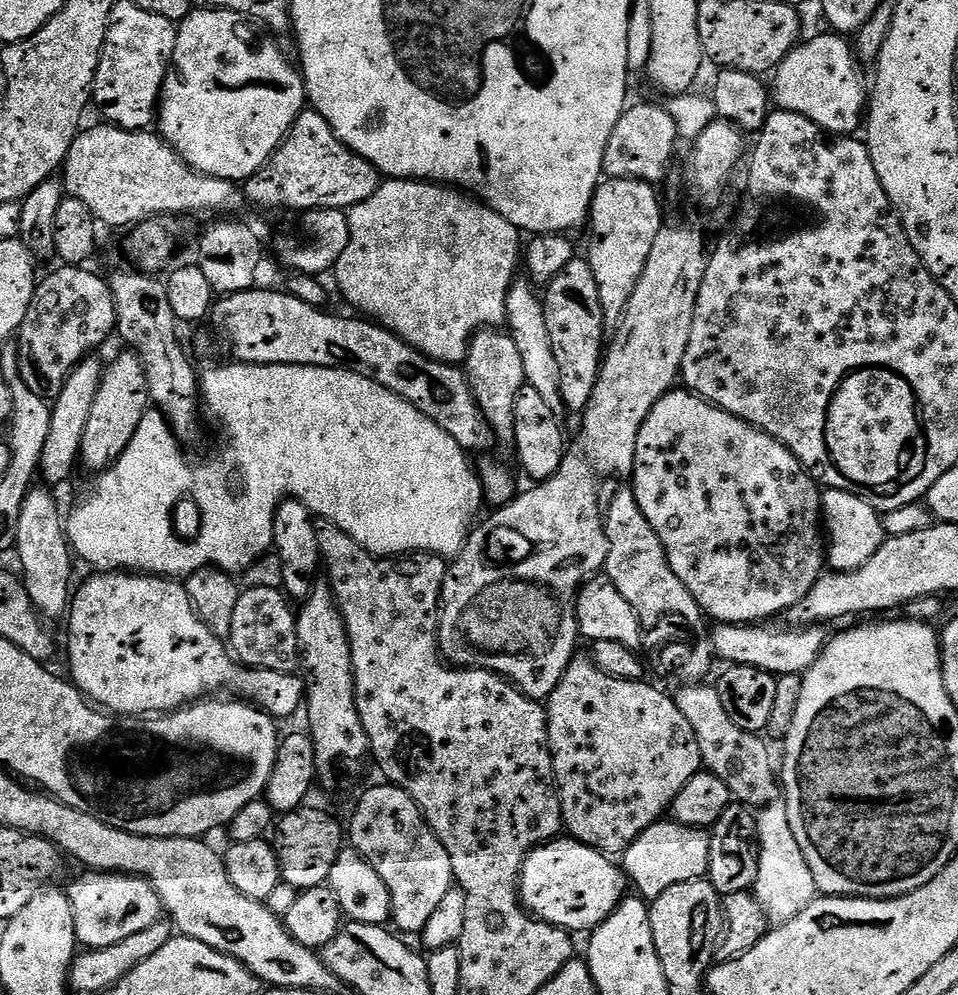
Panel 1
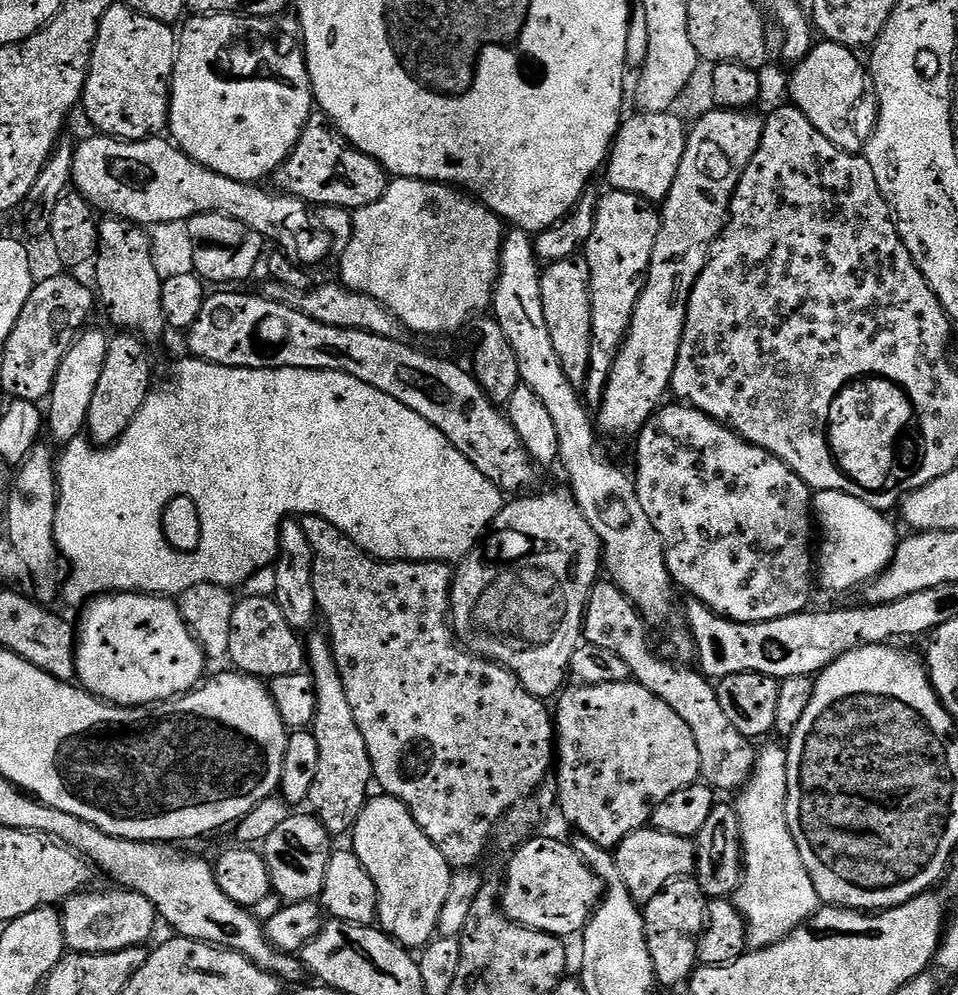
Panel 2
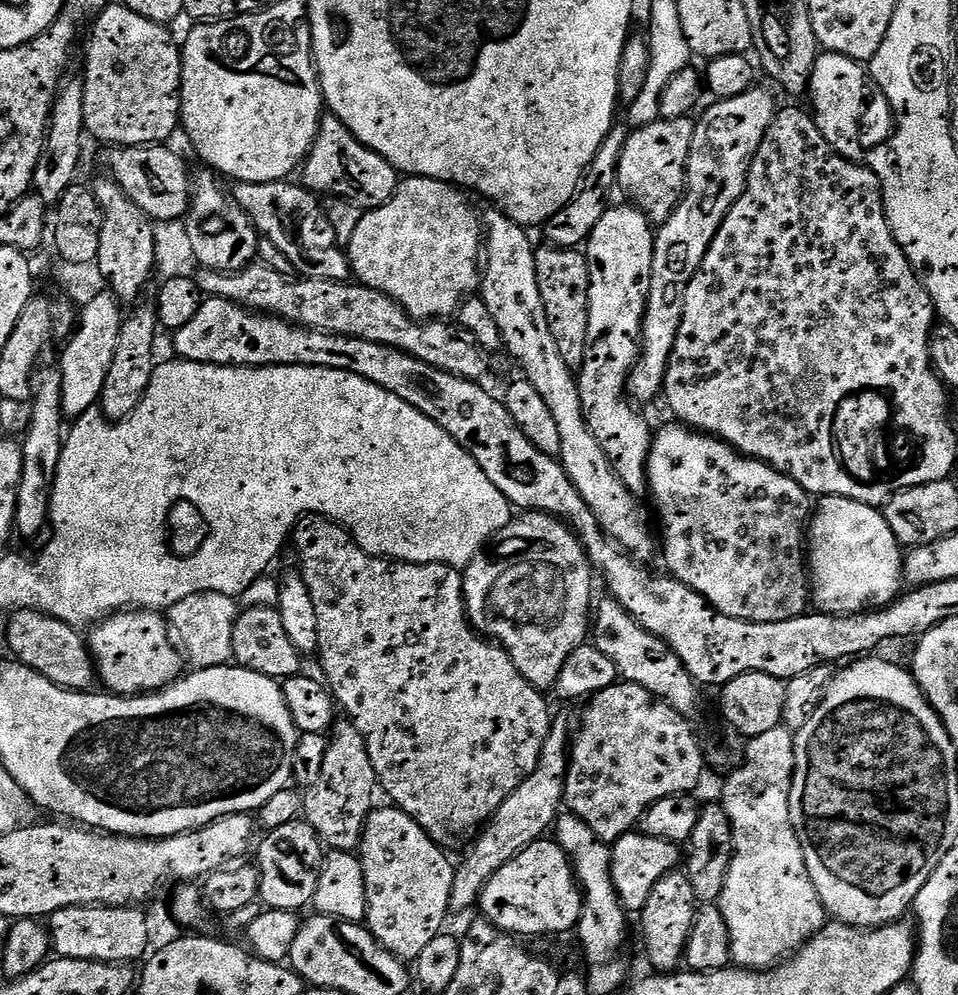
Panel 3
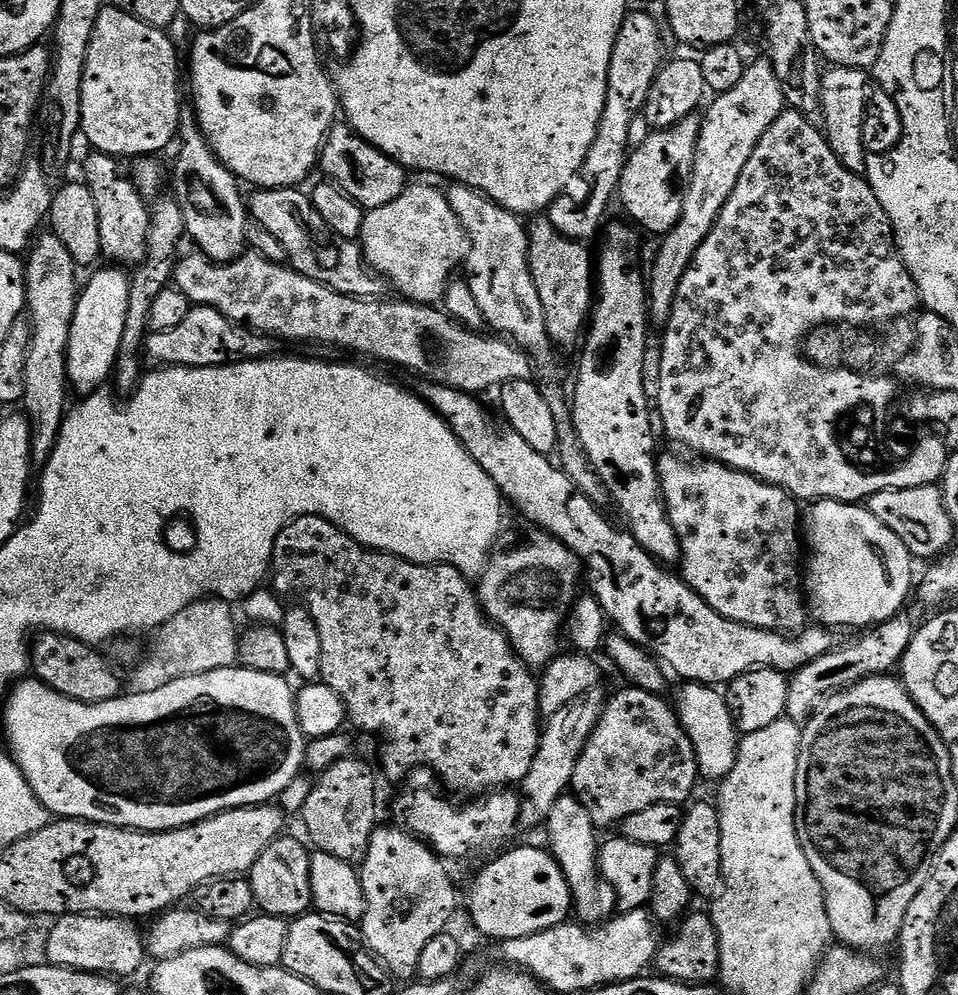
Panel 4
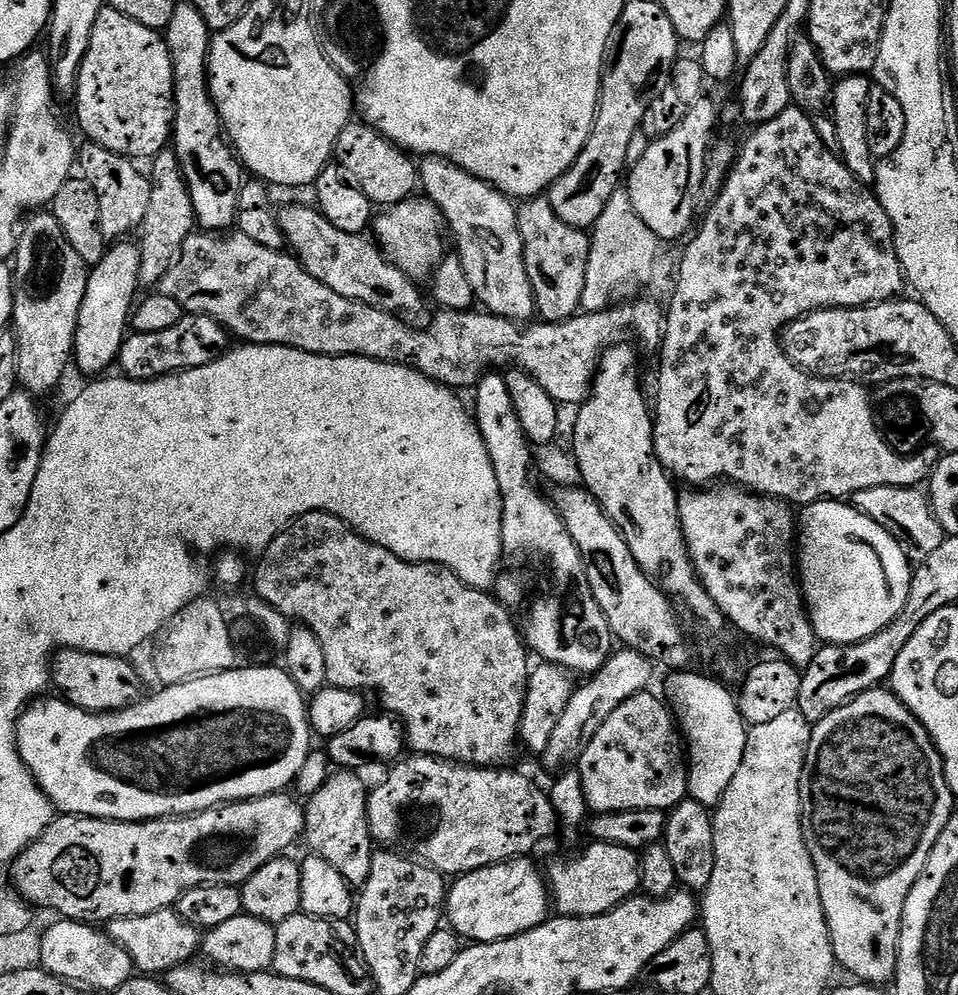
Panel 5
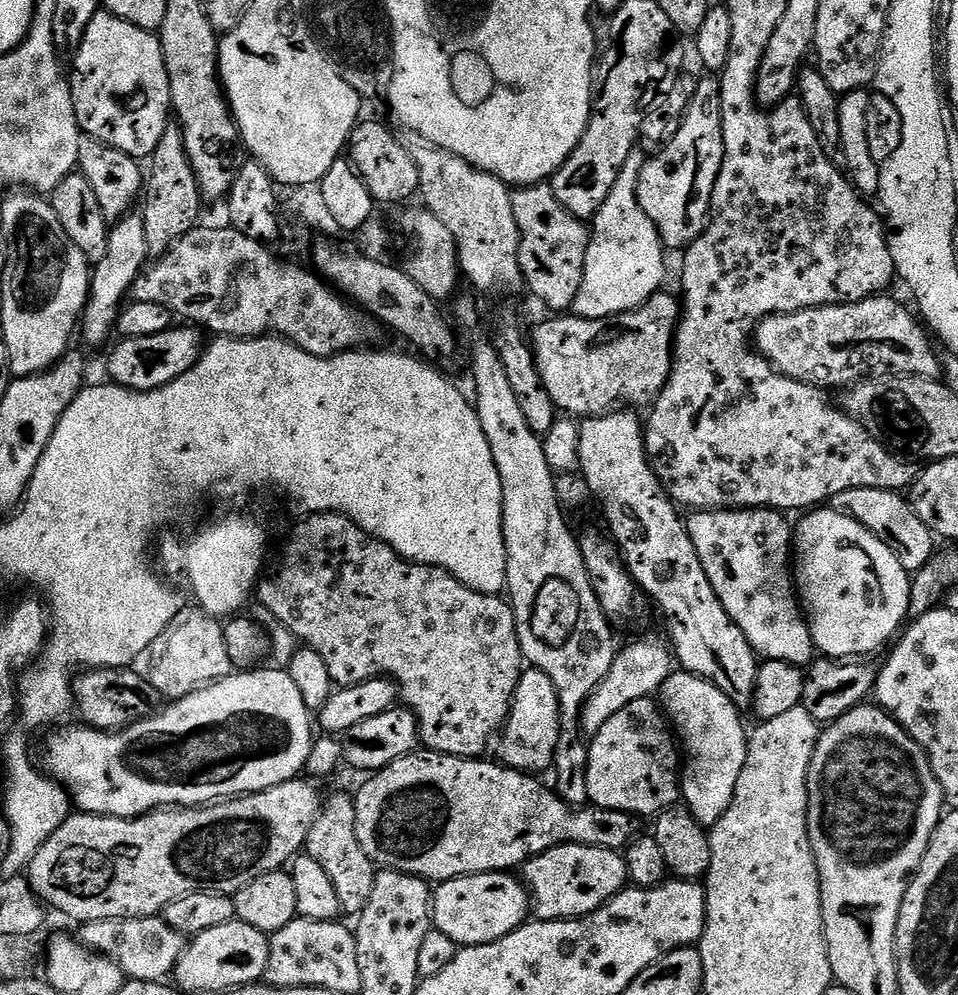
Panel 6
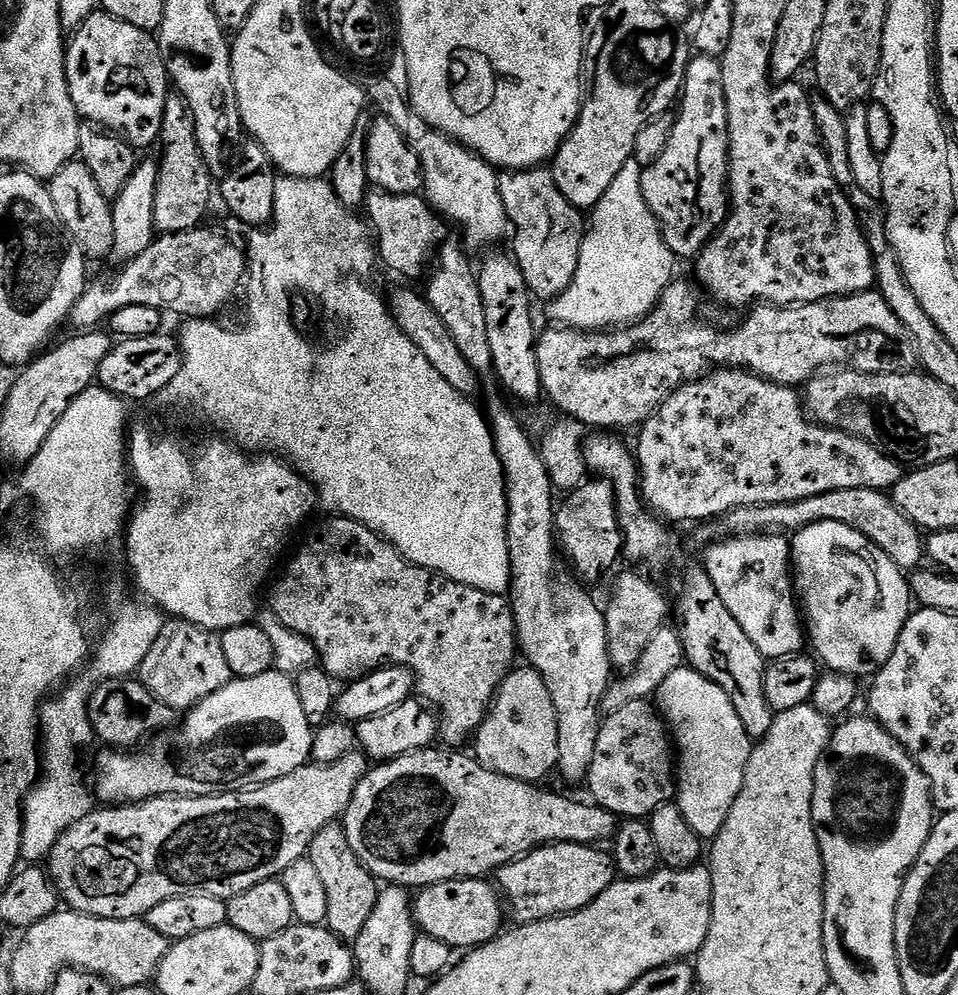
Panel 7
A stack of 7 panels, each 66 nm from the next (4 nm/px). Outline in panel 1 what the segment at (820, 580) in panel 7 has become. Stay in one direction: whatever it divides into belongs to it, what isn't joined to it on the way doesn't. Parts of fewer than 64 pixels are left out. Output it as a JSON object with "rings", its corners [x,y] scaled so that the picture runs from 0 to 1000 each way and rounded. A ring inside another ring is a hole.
{"rings":[[[874,490],[863,491],[856,499],[858,527],[862,532],[862,567],[874,575],[899,571],[922,549],[925,536],[920,516],[908,510],[899,498]]]}

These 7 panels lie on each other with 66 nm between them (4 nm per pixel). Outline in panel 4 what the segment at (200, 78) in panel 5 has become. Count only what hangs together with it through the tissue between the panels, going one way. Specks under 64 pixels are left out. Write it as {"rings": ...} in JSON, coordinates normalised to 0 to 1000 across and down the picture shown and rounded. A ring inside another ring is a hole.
{"rings":[[[192,111],[188,114],[188,133],[190,140],[187,142],[188,154],[184,157],[184,193],[186,203],[192,215],[192,231],[195,240],[201,241],[204,248],[214,257],[224,262],[225,265],[241,265],[243,261],[255,256],[259,245],[259,231],[261,228],[261,214],[257,208],[256,198],[251,198],[252,182],[246,180],[240,170],[235,167],[223,155],[217,141],[207,128],[204,112]]]}

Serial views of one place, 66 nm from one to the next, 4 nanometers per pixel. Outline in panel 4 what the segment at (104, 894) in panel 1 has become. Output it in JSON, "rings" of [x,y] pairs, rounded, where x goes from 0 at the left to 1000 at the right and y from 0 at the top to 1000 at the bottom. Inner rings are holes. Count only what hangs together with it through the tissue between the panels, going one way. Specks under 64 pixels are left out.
{"rings":[[[72,919],[53,930],[48,947],[49,968],[87,977],[106,977],[110,981],[138,981],[152,966],[151,944],[139,926],[123,921],[103,919]]]}

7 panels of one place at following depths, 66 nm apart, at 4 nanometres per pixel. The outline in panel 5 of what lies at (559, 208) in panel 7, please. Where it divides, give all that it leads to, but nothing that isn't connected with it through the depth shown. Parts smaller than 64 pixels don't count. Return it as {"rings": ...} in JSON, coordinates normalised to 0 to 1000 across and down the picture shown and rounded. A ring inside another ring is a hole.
{"rings":[[[571,199],[546,202],[540,208],[541,231],[547,244],[547,262],[553,287],[557,291],[559,312],[565,323],[581,326],[606,313],[608,291],[612,291],[614,253],[618,250],[615,234],[609,229],[593,227],[578,215]]]}

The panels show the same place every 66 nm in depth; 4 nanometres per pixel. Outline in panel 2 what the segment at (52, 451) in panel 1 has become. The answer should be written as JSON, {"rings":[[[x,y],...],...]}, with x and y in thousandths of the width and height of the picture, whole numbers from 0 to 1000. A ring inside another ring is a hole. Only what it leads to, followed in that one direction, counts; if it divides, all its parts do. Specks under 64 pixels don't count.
{"rings":[[[96,333],[85,334],[73,348],[69,360],[65,360],[65,368],[61,368],[61,376],[56,380],[54,397],[48,403],[48,430],[50,434],[54,433],[53,441],[59,447],[73,445],[82,434],[89,433],[92,425],[94,403],[98,400],[102,379],[106,377],[106,368],[111,364],[111,352],[115,341],[114,335]]]}

